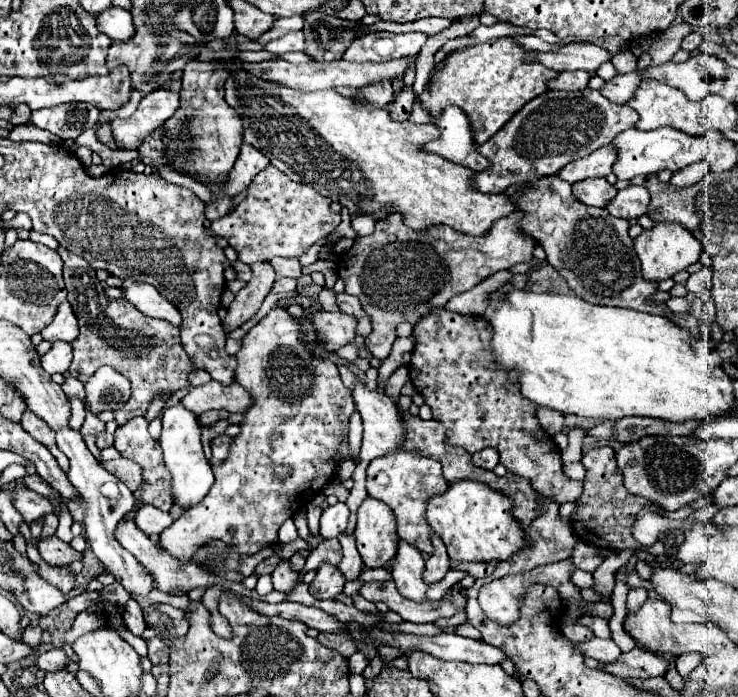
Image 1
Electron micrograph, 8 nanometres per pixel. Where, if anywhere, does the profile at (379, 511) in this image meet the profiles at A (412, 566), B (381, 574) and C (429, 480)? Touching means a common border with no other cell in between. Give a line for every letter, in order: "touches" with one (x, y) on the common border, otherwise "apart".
A: touches (397, 548)
B: touches (373, 567)
C: touches (392, 513)

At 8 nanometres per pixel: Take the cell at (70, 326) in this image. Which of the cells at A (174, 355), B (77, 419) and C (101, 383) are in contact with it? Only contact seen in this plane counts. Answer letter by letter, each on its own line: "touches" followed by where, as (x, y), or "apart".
A: touches (76, 319)
B: apart
C: apart

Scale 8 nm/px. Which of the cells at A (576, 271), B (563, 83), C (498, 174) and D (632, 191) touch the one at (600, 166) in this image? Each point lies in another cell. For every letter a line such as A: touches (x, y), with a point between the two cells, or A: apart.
A: touches (563, 179)
B: apart
C: touches (582, 156)
D: apart

